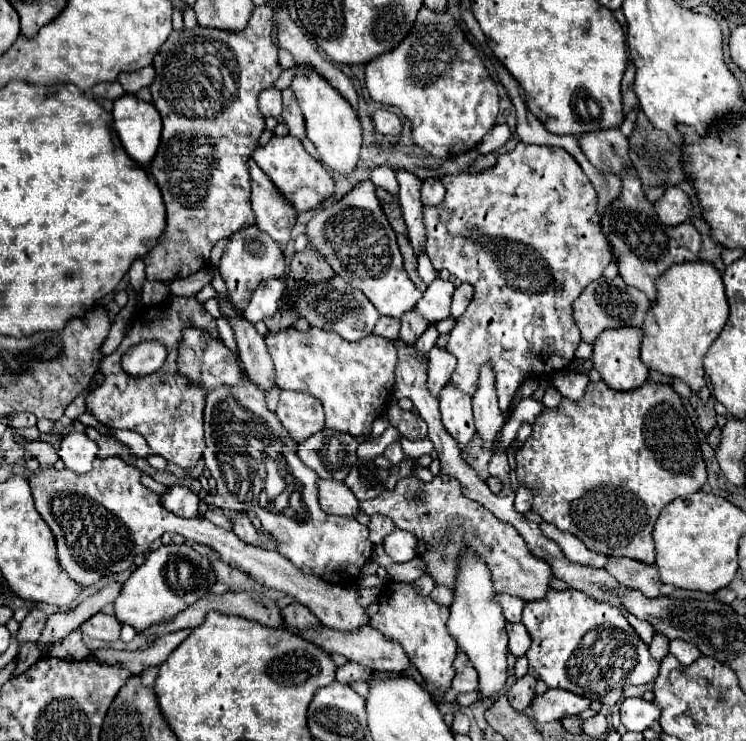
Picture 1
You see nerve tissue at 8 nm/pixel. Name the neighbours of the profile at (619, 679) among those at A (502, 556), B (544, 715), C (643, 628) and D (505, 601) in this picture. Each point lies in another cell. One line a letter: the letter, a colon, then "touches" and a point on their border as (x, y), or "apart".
A: touches (540, 599)
B: touches (572, 692)
C: touches (634, 629)
D: touches (522, 611)

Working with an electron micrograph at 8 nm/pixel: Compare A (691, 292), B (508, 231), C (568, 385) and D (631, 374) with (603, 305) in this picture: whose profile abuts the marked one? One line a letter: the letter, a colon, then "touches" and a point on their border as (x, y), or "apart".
A: touches (646, 314)
B: touches (572, 308)
C: apart
D: touches (615, 328)

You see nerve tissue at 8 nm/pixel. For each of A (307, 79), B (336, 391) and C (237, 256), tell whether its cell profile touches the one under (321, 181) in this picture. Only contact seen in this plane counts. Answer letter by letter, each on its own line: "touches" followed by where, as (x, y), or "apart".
A: touches (326, 168)
B: apart
C: apart

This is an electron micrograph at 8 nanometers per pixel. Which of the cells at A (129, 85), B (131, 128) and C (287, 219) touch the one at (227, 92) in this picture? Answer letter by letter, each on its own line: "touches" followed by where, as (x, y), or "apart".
A: touches (154, 77)
B: touches (160, 135)
C: touches (250, 191)

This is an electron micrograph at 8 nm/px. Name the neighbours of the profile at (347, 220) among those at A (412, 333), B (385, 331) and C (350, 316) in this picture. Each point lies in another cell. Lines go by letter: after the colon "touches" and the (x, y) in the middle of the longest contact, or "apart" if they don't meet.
A: touches (406, 311)
B: touches (391, 316)
C: touches (361, 291)

